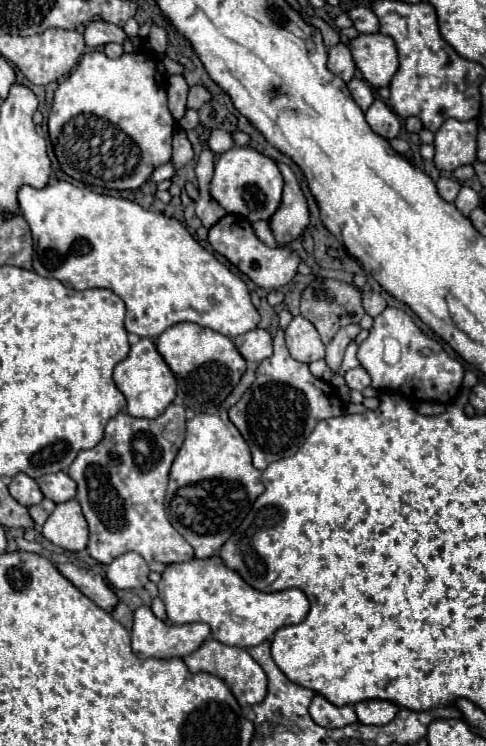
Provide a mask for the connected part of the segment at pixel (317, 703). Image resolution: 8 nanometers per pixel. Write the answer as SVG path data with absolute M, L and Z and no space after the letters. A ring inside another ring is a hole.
M315 695L311 705L309 705L309 715L313 717L313 721L321 727L345 727L351 723L357 723L357 715L353 711L353 707L345 705L345 707L337 707L333 703L329 703L323 695Z

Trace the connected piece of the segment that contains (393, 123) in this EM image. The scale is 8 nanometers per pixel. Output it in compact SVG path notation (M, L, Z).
M375 99L375 103L367 109L365 113L365 119L369 123L369 127L385 137L385 139L395 139L399 135L399 129L401 129L401 121L399 117L389 109L389 105L381 99Z

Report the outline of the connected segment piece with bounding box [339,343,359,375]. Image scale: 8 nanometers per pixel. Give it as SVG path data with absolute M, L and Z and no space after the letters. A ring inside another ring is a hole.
M351 343L351 345L347 347L347 351L345 351L345 359L343 359L343 365L341 365L339 373L345 375L349 369L355 369L357 365L359 365L359 359L357 359L357 345Z

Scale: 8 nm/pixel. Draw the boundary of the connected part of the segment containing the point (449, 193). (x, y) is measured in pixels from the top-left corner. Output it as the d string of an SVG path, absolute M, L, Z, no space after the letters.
M441 177L441 179L437 181L437 191L439 191L439 195L441 195L445 201L449 201L449 203L455 201L459 189L461 189L461 183L459 183L457 179L453 179L453 177Z

